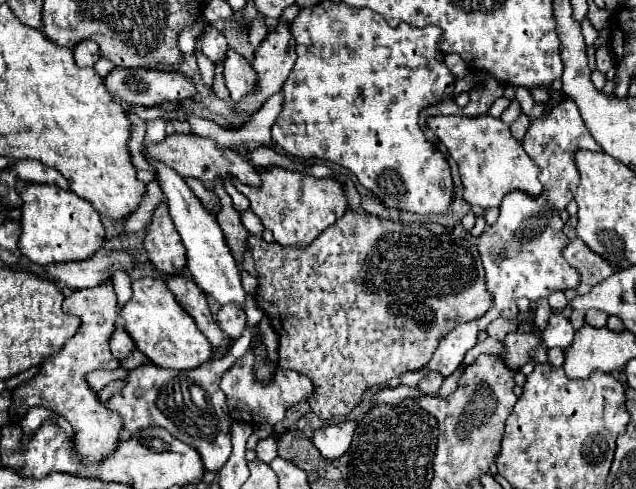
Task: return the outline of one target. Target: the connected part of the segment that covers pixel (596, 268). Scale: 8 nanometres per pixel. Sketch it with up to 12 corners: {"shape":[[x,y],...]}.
{"shape":[[579,238],[563,254],[581,272],[579,294],[613,274],[599,254]]}

